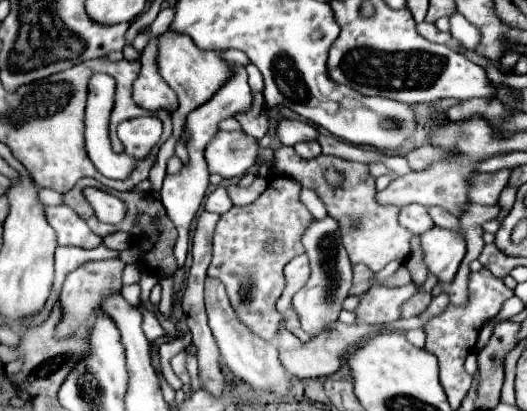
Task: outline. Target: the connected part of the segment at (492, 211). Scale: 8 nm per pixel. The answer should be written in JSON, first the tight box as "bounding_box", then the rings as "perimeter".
{"bounding_box":[461,204,499,276],"perimeter":[[[469,204],[467,212],[461,216],[461,230],[467,240],[467,254],[461,262],[463,274],[469,276],[469,262],[477,260],[481,250],[483,250],[483,230],[481,224],[487,220],[493,220],[499,214],[499,204],[493,206],[481,206],[481,204]]]}

